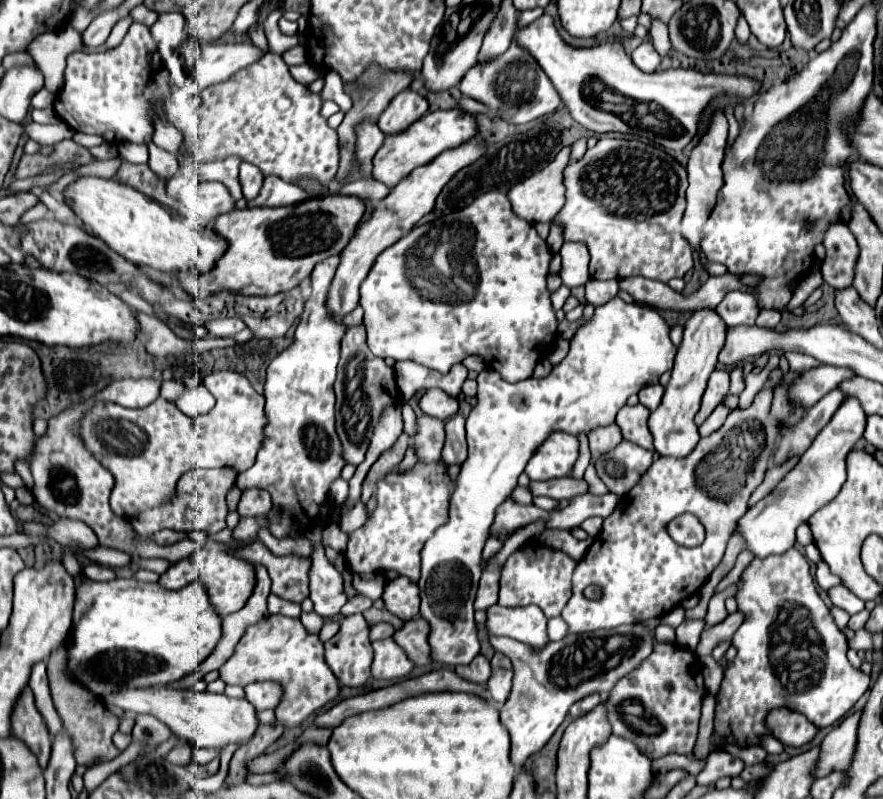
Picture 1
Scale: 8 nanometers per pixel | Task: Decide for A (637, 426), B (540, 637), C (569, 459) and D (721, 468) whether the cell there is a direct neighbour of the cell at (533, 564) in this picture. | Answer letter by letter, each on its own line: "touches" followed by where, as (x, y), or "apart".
A: apart
B: touches (524, 605)
C: apart
D: touches (571, 587)

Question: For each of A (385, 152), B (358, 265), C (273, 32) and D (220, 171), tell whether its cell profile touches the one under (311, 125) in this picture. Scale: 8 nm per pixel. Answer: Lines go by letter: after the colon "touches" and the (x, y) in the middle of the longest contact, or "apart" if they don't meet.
A: apart
B: apart
C: touches (275, 52)
D: touches (224, 158)

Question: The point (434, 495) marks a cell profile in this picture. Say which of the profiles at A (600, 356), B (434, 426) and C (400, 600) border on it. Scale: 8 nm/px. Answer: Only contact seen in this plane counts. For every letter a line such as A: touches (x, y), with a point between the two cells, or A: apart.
A: touches (434, 531)
B: touches (429, 462)
C: touches (408, 578)

